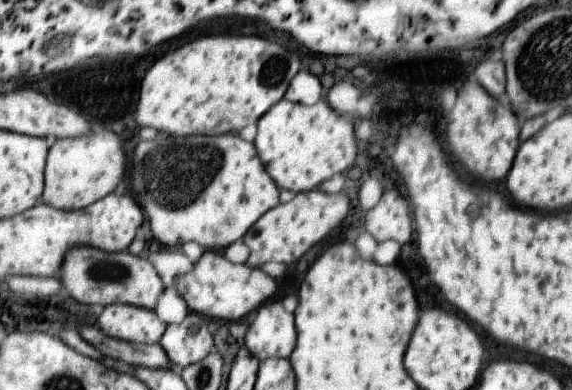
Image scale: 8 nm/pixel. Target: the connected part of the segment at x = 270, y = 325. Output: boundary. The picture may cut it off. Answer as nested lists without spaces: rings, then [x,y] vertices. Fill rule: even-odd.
[[[267,303],[258,308],[243,335],[243,346],[260,362],[270,358],[288,358],[295,347],[293,315],[285,313],[281,303]]]

